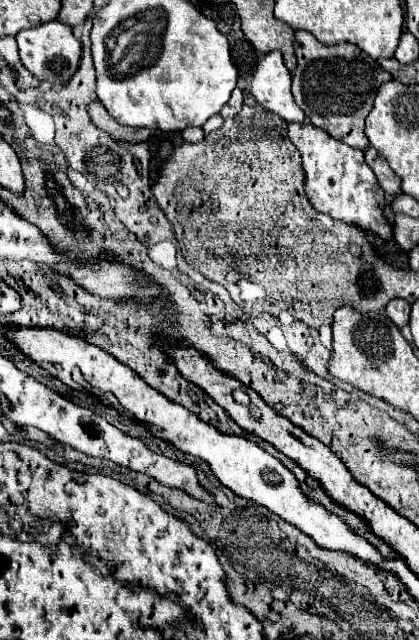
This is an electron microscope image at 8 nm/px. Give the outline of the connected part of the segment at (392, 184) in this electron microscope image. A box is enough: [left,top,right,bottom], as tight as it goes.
[364,147,400,195]

